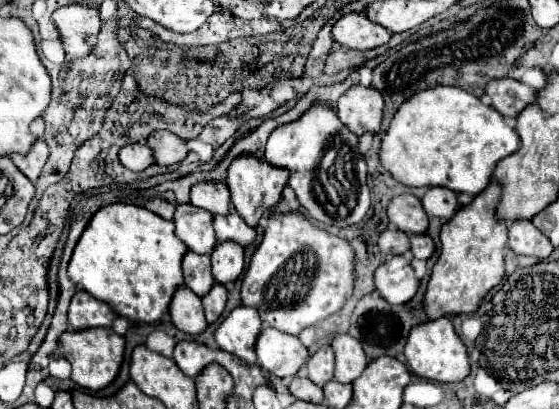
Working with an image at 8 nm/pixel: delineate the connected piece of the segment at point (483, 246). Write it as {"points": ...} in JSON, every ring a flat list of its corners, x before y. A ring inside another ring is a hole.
{"points":[[497,183,479,193,471,205,459,207,457,215,441,229,441,255,433,267,431,281,423,299,427,319,439,319,449,315,475,313,483,297,497,287,503,277,503,251,507,245,507,227,493,219,493,207,497,207]]}

